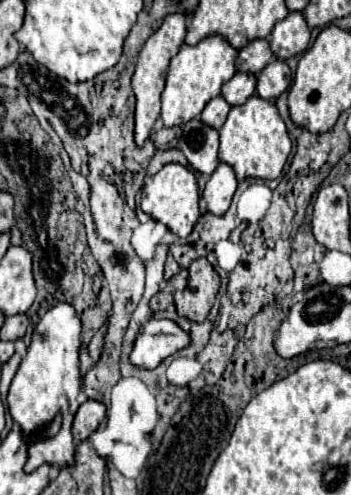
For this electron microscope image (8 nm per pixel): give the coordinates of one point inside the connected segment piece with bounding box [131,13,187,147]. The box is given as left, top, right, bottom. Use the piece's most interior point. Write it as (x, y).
(148, 81)

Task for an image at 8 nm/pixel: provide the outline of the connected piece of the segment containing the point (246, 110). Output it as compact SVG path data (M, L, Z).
M259 95L249 97L243 105L231 107L219 135L221 135L219 161L229 163L235 169L239 181L243 181L245 177L277 179L291 153L291 139L287 135L287 127L275 103L261 99Z

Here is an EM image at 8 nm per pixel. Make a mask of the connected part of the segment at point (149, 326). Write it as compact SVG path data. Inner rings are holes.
M149 319L135 339L131 363L141 369L155 369L165 357L185 349L189 341L189 333L175 321Z

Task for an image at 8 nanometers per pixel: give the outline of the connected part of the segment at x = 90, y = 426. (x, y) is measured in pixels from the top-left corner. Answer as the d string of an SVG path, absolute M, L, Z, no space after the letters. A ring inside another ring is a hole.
M85 401L79 411L75 413L73 421L73 437L77 441L89 439L89 435L99 427L99 423L105 419L105 405L99 401Z

